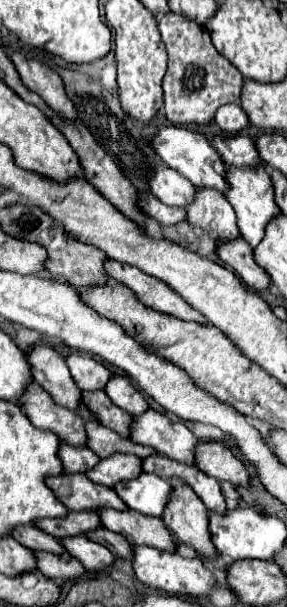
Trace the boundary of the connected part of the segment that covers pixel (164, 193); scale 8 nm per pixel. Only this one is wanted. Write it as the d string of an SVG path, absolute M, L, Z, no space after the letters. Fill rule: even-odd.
M159 164L155 168L149 180L149 188L151 194L155 194L161 202L177 208L185 208L195 196L195 186L185 176L165 164Z

